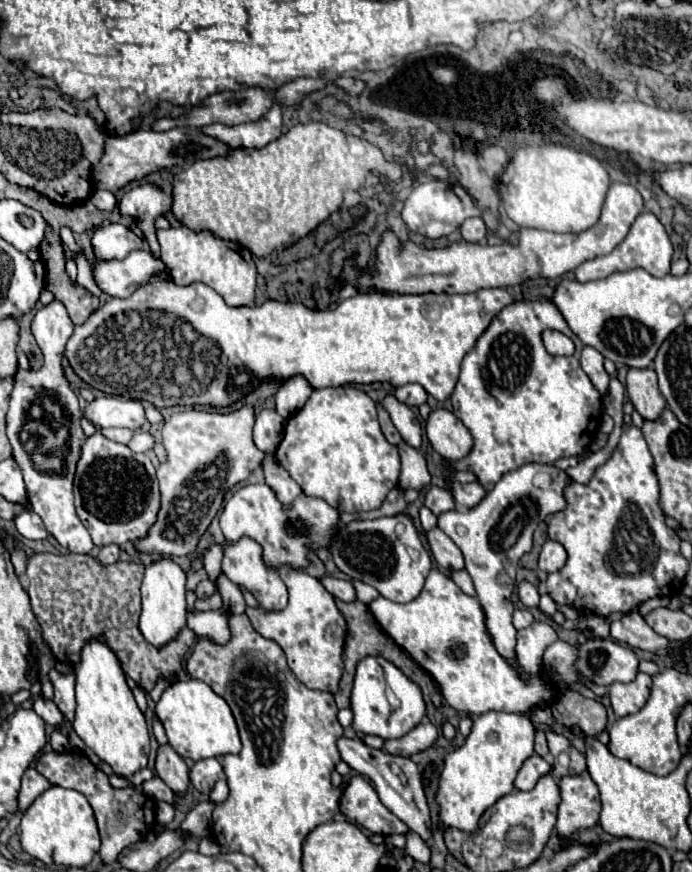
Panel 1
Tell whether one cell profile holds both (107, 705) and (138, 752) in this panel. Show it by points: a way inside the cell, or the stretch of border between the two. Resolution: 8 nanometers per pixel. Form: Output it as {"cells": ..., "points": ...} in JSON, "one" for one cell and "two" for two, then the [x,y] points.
{"cells":"one","points":[[127,735]]}

